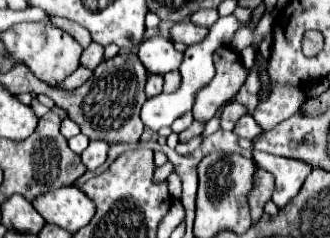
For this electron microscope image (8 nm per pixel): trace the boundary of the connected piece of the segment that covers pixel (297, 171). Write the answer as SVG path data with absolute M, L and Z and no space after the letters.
M254 153L254 161L258 161L260 167L264 167L276 177L272 201L278 209L284 209L298 195L306 175L312 171L310 165L302 161L288 159L288 157L276 157L268 153Z

